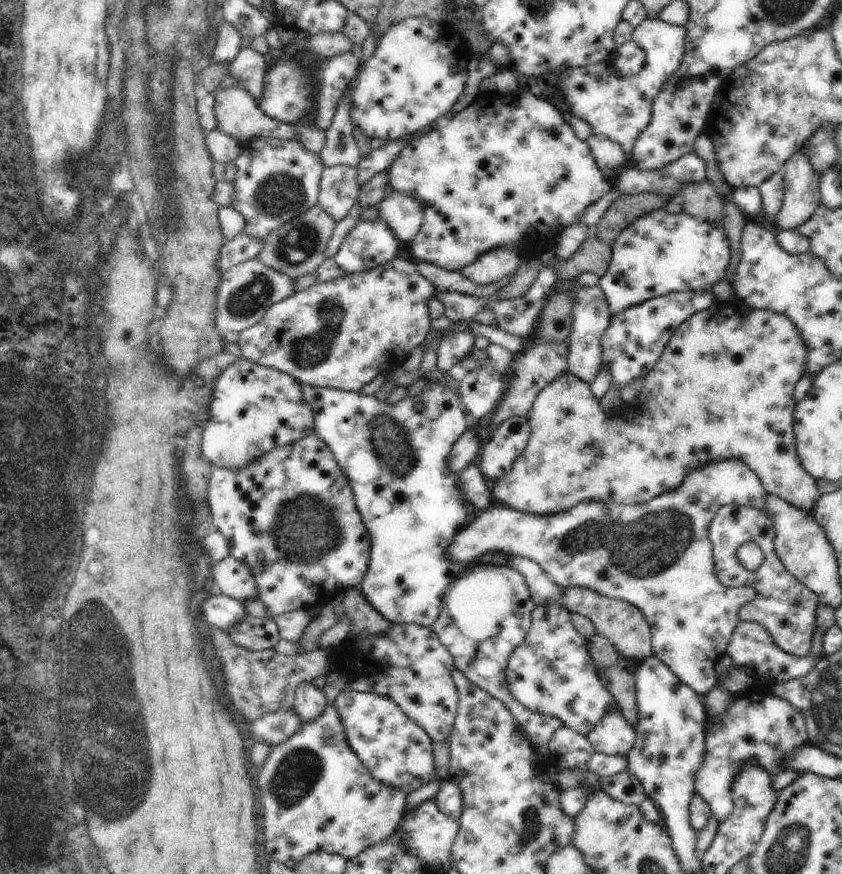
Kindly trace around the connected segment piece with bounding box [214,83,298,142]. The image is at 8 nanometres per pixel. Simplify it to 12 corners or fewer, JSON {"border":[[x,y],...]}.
{"border":[[218,88],[216,129],[248,142],[294,141],[296,125],[269,118],[248,90]]}

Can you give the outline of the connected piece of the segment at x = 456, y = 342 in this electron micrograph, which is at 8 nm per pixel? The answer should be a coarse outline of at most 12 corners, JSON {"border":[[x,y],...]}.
{"border":[[469,333],[450,334],[437,346],[437,366],[450,372],[475,346]]}

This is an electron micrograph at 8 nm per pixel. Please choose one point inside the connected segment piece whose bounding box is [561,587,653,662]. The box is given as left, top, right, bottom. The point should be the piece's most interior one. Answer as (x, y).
(624, 625)

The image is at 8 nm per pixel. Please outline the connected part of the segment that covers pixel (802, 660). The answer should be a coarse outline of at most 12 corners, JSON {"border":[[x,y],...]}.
{"border":[[740,621],[727,648],[751,677],[788,682],[817,658],[782,650],[757,622]]}

